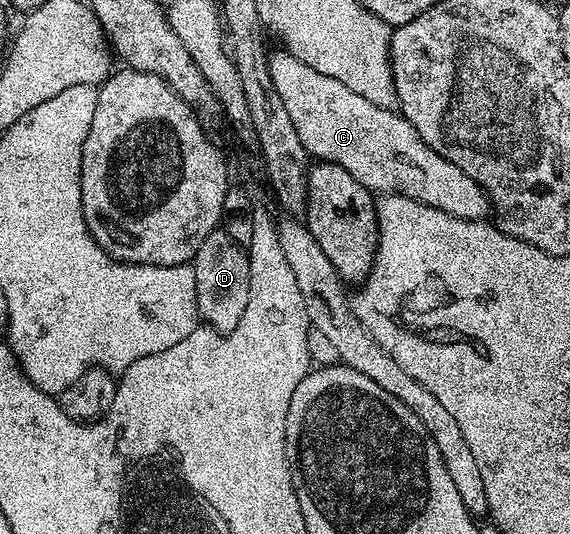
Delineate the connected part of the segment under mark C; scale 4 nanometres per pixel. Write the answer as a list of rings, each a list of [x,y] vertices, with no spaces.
[[[273,51],[268,60],[271,81],[309,157],[347,169],[369,191],[406,195],[423,205],[443,209],[453,218],[485,219],[490,214],[491,204],[484,189],[471,181],[459,165],[451,165],[447,157],[439,157],[415,133],[415,125],[404,119],[400,110],[380,107],[367,101],[367,97],[359,97],[343,81],[335,81],[335,77],[311,69],[311,65],[303,65],[290,51]]]

